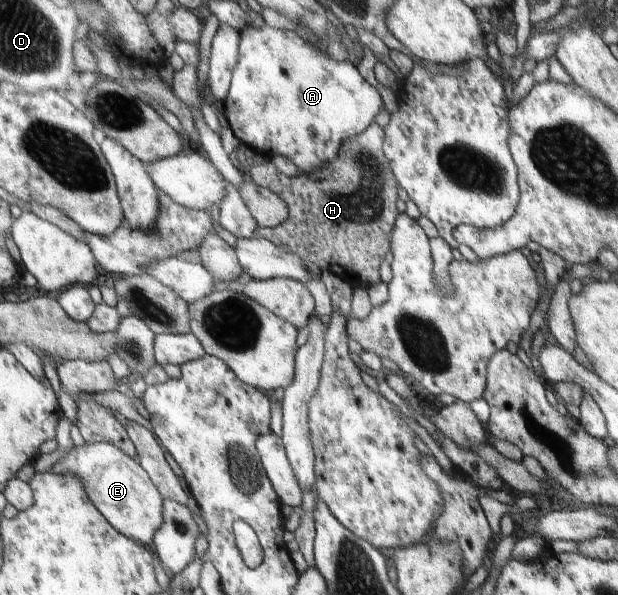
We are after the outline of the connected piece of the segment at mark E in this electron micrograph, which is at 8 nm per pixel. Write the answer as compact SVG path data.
M86 443L81 446L74 446L67 451L60 461L55 464L56 473L72 473L78 475L85 484L85 489L95 502L95 505L103 512L108 522L124 533L124 536L146 545L154 547L155 536L159 528L163 526L164 498L152 477L144 470L143 464L138 458L133 459L128 453L122 452L116 445L110 443Z

